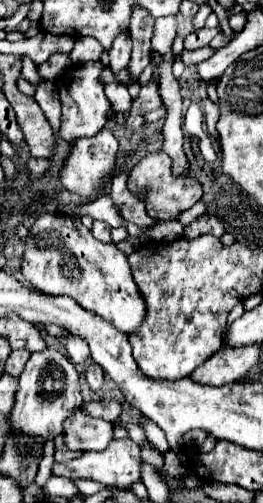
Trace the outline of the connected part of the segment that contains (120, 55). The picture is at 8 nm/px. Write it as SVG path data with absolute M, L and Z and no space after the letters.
M124 30L124 32L120 32L120 36L116 36L116 40L114 40L112 48L110 48L110 68L114 72L126 68L128 62L130 62L130 52L132 52L130 32Z

